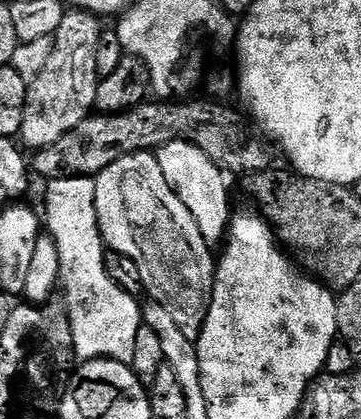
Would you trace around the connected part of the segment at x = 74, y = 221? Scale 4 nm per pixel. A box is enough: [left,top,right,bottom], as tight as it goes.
[43,178,143,363]

